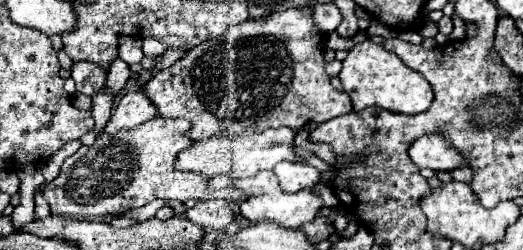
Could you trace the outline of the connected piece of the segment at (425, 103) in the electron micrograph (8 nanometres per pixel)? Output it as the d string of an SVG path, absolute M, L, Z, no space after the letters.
M364 40L348 52L338 78L342 82L342 88L352 98L354 112L360 112L368 106L380 106L400 114L420 114L430 108L434 98L430 82L420 72L408 68L396 54L384 50L372 40Z

